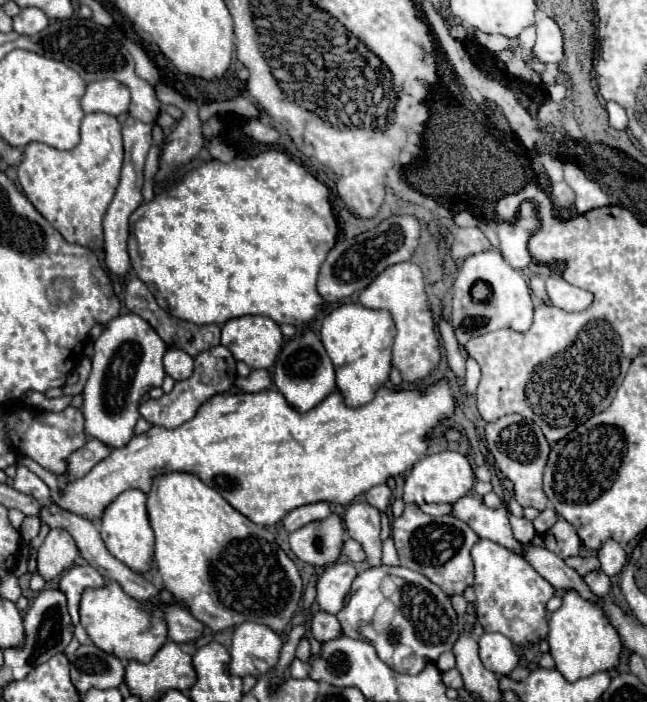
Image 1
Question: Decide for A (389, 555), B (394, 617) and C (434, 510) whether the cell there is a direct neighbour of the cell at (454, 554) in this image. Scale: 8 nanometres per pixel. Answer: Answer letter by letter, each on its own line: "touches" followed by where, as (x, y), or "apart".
A: touches (395, 549)
B: touches (426, 578)
C: touches (430, 514)

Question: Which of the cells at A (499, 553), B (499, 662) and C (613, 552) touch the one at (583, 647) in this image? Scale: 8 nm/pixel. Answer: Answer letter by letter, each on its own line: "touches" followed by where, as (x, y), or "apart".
A: touches (548, 626)
B: apart
C: apart

